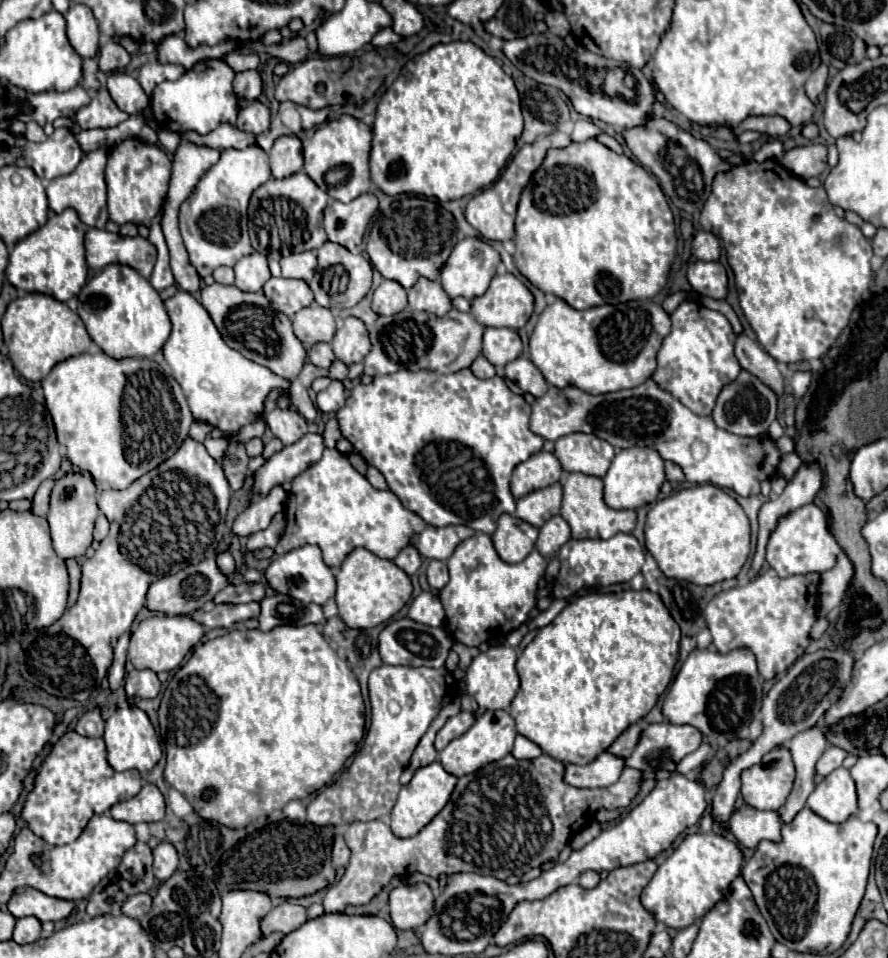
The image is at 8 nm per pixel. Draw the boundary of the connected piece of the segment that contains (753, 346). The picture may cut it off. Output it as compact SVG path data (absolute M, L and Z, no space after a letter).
M746 334L736 338L736 358L744 370L754 374L762 384L770 386L780 398L784 394L784 378L776 366L776 360Z

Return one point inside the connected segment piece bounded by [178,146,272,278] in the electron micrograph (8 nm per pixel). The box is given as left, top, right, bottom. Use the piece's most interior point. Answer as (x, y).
(217, 235)

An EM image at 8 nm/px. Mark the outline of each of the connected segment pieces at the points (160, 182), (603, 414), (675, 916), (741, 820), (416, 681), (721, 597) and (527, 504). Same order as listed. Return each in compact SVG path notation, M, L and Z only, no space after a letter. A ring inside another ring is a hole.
M130 138L110 148L106 164L110 220L116 224L134 222L150 226L152 218L158 214L160 204L166 196L170 174L172 174L172 162L166 156L166 152L158 146L144 144L140 138Z
M646 380L630 390L618 390L602 396L586 394L576 386L550 386L548 392L532 404L530 430L552 442L572 432L594 432L598 438L608 440L614 448L648 446L664 460L676 462L684 470L688 482L730 488L740 496L758 494L760 482L770 478L770 468L776 468L780 460L780 452L768 434L744 438L720 430L712 416L694 414L672 394L660 390L654 380Z
M714 832L688 834L684 842L680 842L680 846L672 852L672 856L668 856L658 866L650 884L642 890L640 902L650 914L654 914L658 922L664 922L676 930L686 928L692 922L700 920L718 900L722 900L722 892L728 890L730 882L740 874L740 868L742 852L734 842Z
M748 804L736 808L730 816L730 830L746 848L756 848L760 840L780 842L780 826L782 822L778 812L756 810Z
M382 664L370 672L368 680L372 722L366 740L356 752L352 764L340 778L320 790L308 804L308 820L316 826L342 826L350 822L368 822L388 818L400 790L400 774L408 766L418 740L426 734L430 722L440 708L452 702L458 694L456 678L446 668L414 668L414 666L388 666Z
M772 568L760 572L756 580L746 586L738 586L720 592L704 609L704 618L718 652L730 652L740 646L748 646L756 660L764 680L786 672L808 648L808 632L816 622L816 600L818 600L818 574L800 574L780 578ZM816 584L816 598L814 598Z
M556 482L554 486L536 490L526 494L516 502L516 516L530 522L532 526L542 526L546 520L560 512L562 502L562 486Z

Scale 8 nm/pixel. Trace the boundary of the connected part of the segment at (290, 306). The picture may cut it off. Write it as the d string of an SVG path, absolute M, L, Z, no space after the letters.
M270 278L264 284L264 294L270 300L276 312L292 318L298 310L310 306L314 302L312 290L302 280L286 280L286 278Z

